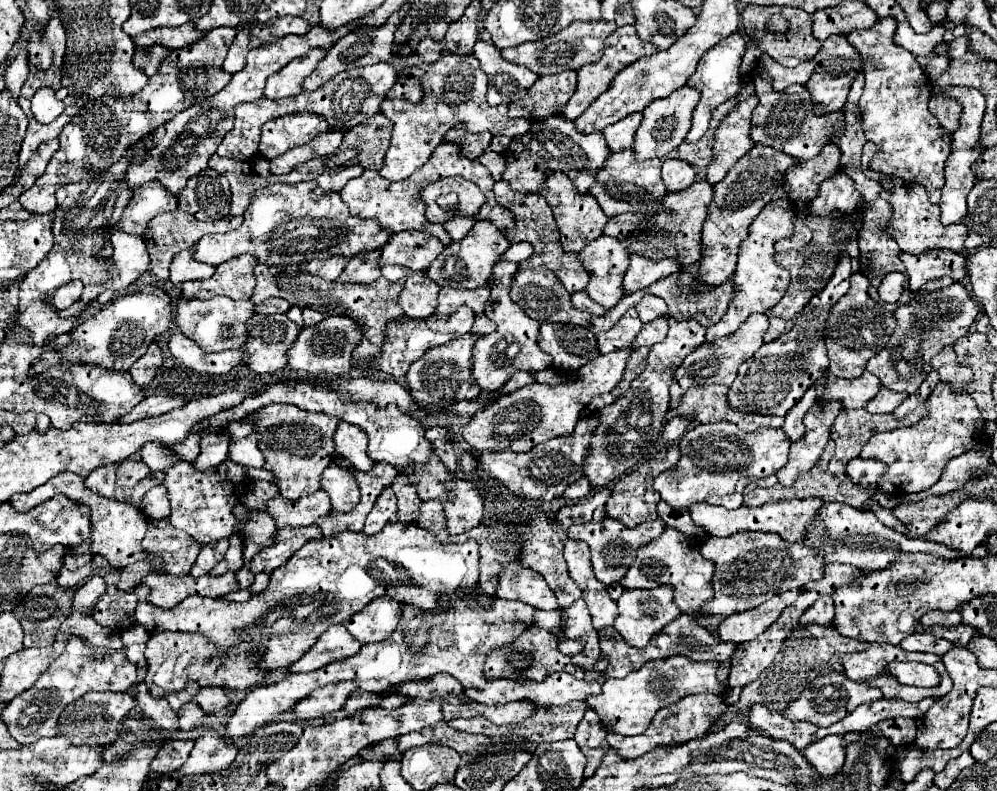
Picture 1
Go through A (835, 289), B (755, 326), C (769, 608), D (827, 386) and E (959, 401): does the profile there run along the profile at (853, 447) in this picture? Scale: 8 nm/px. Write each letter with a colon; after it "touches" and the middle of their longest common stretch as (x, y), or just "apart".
A: apart
B: apart
C: apart
D: touches (852, 409)
E: touches (896, 428)

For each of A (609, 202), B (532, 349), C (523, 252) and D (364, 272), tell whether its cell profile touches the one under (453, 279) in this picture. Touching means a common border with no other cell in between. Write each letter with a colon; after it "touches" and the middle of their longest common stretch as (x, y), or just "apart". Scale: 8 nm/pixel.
A: apart
B: touches (492, 269)
C: touches (505, 252)
D: apart

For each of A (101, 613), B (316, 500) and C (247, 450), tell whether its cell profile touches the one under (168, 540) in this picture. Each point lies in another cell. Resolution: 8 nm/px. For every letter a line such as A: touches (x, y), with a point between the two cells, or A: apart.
A: apart
B: apart
C: apart

